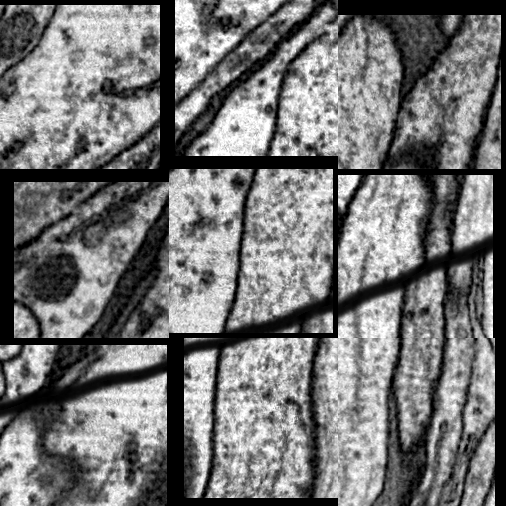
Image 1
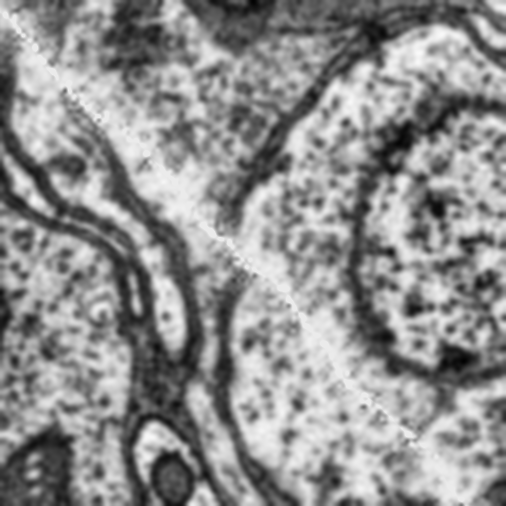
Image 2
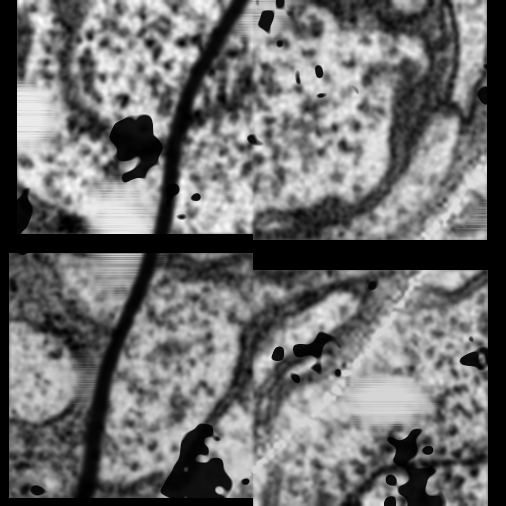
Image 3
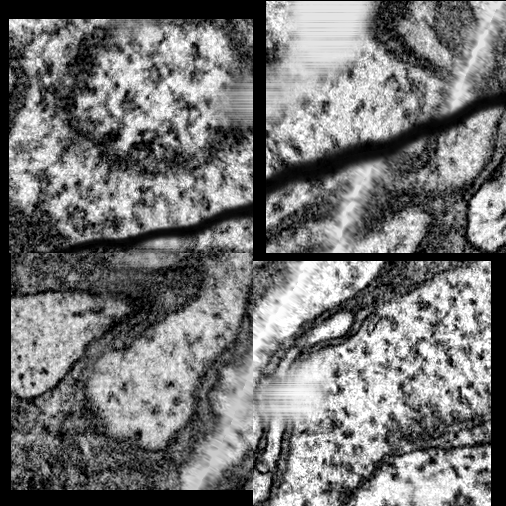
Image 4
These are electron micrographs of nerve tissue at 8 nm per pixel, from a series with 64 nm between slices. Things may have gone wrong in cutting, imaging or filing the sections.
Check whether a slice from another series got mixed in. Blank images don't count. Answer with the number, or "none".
1

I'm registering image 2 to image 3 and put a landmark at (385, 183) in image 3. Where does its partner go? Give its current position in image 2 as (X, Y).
(241, 437)

